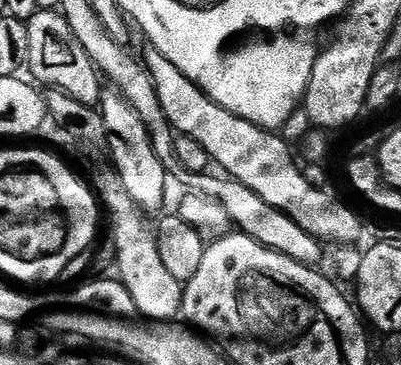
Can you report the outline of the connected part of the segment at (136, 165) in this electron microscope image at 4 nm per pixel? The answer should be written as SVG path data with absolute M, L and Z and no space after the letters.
M112 85L102 90L99 110L105 126L104 146L109 147L109 159L113 162L110 163L112 170L117 172L117 176L123 181L123 187L141 211L160 212L164 208L167 174L162 161L159 161L158 154L155 153L154 146L151 145L151 136L142 118Z

